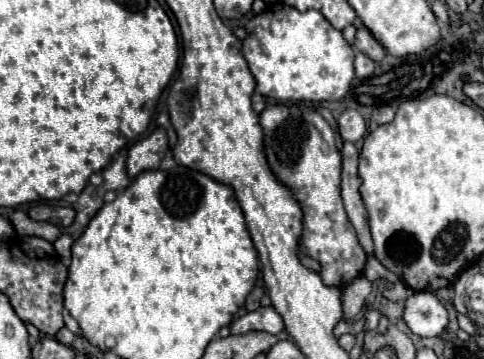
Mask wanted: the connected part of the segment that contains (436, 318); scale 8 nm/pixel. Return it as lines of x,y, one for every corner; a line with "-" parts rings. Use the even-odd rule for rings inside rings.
413,292
405,300
403,320
417,336
439,336
449,324
449,314
433,292

